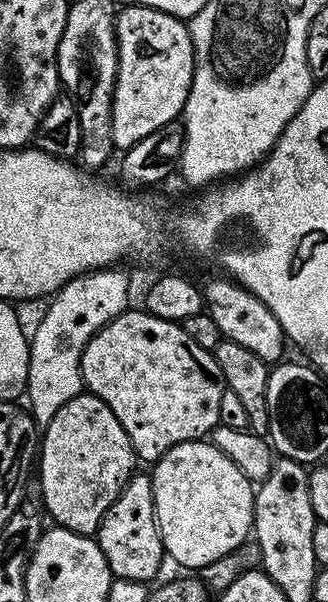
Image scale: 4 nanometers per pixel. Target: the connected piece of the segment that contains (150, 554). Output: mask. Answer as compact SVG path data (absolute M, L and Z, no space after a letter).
M132 475L131 480L121 490L117 502L109 506L99 524L97 539L109 562L112 577L121 580L141 580L151 582L165 561L163 543L159 527L155 521L155 503L150 475Z

